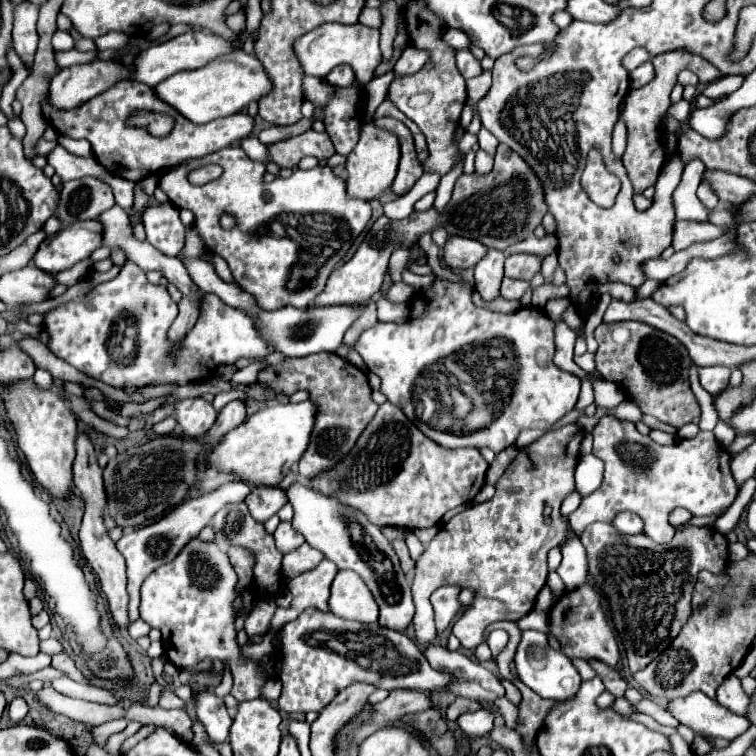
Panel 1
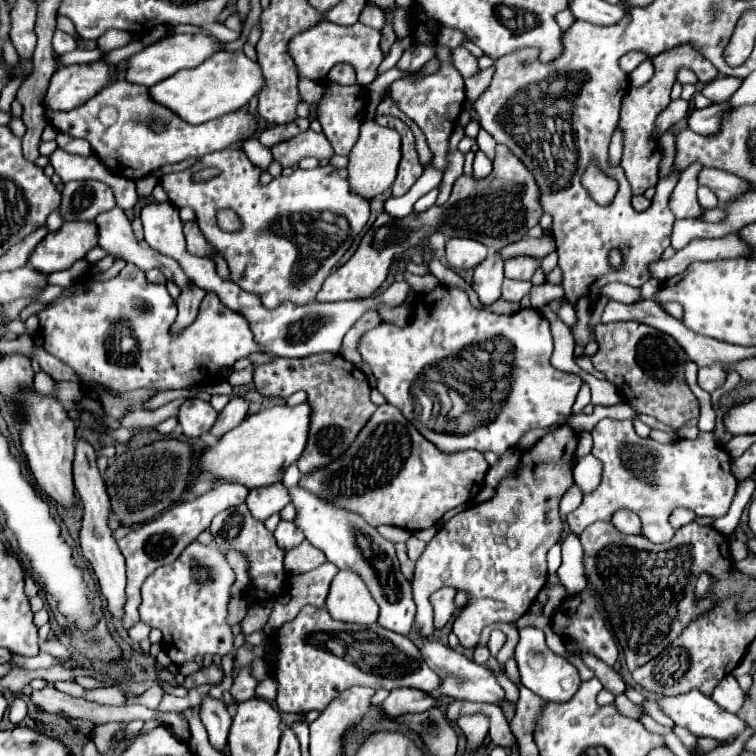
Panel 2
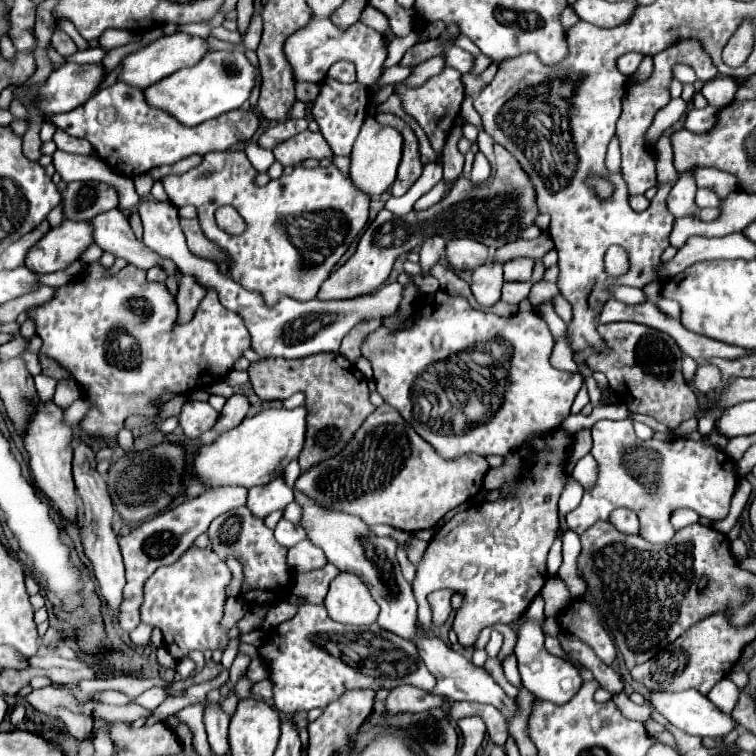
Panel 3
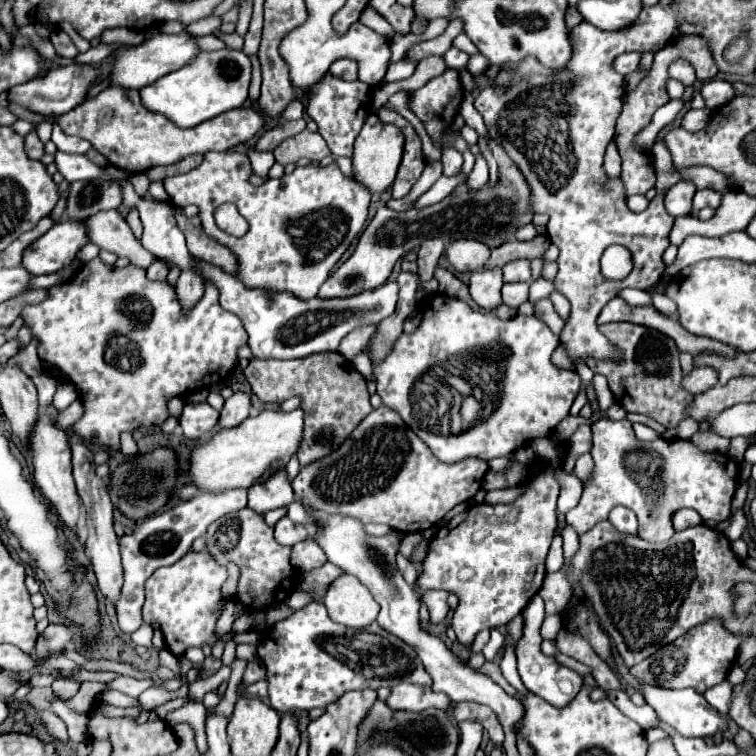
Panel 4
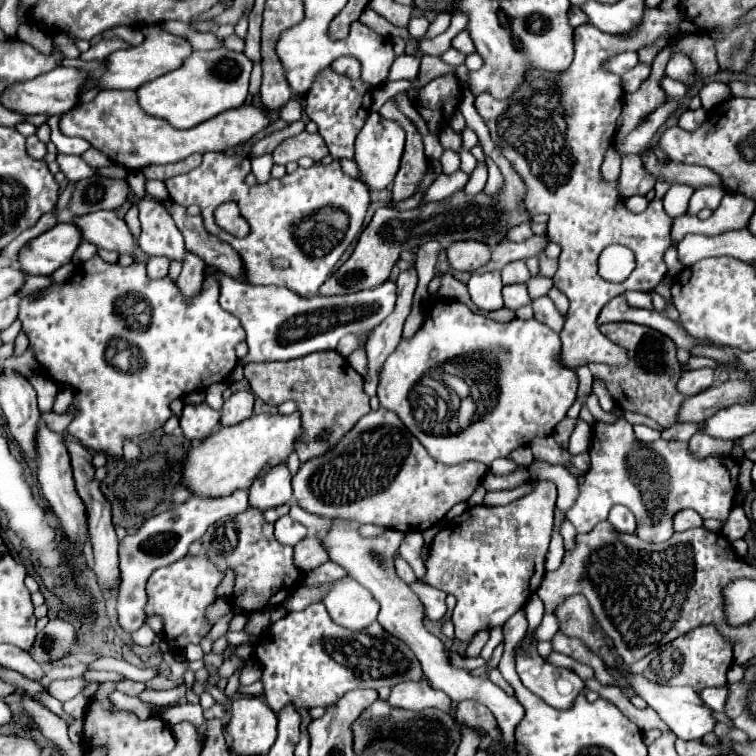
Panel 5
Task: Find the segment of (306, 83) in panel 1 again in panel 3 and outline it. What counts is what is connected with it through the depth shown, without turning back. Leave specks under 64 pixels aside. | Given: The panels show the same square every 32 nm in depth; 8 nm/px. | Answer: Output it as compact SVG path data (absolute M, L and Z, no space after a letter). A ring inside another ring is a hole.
M300 84L300 86L296 86L296 98L300 102L310 102L314 94L316 94L316 86L314 84Z

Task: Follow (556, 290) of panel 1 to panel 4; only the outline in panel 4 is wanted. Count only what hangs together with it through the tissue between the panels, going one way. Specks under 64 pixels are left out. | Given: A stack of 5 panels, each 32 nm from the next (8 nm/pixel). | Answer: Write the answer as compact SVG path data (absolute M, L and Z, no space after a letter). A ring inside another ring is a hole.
M546 278L532 280L529 288L529 301L534 304L534 302L540 300L540 298L548 298L552 290L554 290L554 284L552 284L550 280L546 280Z

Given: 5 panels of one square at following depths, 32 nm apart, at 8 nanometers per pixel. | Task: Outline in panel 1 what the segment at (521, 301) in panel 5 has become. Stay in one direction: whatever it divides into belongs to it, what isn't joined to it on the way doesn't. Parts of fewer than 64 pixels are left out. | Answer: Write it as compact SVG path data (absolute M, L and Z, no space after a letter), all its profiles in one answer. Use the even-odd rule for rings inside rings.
M504 278L502 282L502 298L506 300L520 300L522 294L530 288L530 282L524 280L512 280L512 278Z

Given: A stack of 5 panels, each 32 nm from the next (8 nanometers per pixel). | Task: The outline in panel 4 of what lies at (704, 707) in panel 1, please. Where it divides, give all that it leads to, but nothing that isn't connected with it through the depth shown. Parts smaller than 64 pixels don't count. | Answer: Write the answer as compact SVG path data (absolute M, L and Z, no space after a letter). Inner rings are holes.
M638 680L638 686L640 686L640 692L642 692L646 704L650 704L656 710L656 714L660 716L660 720L666 722L666 724L670 724L678 734L682 734L686 738L716 736L718 730L726 730L728 728L726 722L718 716L718 712L694 688L682 688L682 690L660 688L660 686L646 684L642 680Z

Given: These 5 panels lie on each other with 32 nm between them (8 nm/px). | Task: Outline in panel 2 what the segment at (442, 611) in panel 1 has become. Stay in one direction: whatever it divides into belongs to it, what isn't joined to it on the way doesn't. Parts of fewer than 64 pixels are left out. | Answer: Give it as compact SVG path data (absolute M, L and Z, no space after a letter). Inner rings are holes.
M440 588L430 596L430 602L434 606L434 626L436 628L442 628L454 614L456 610L454 594L456 594L454 588Z

